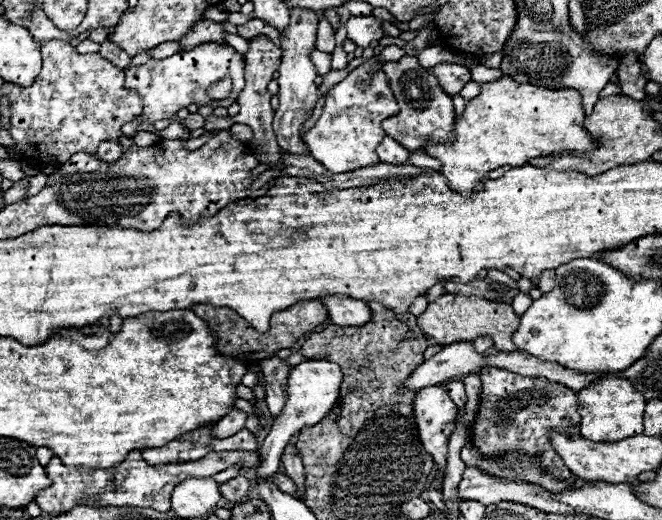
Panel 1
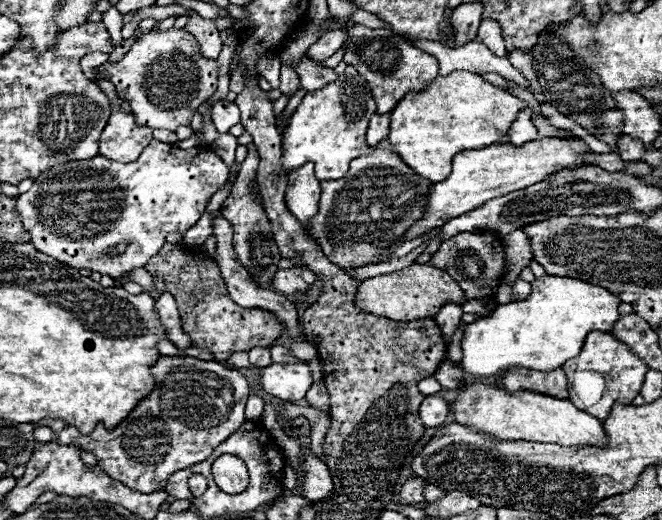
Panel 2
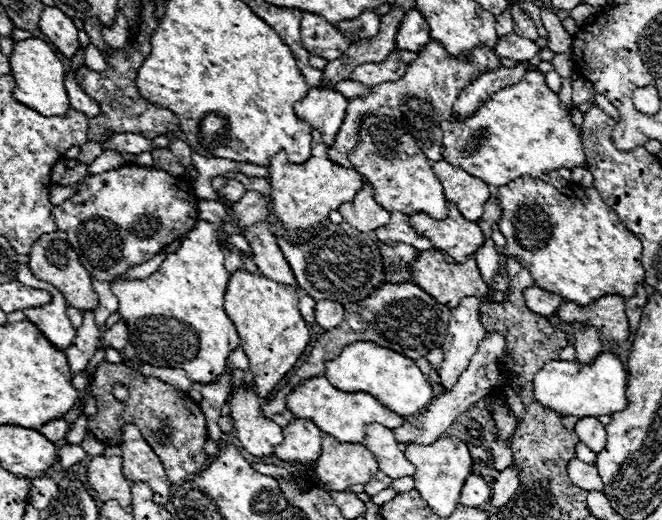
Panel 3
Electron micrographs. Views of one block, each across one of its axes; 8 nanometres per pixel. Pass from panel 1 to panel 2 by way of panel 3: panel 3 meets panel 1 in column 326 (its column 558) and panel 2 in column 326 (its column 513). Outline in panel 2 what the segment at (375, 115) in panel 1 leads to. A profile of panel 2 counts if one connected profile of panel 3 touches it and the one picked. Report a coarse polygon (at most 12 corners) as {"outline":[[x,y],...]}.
{"outline":[[354,66],[306,92],[282,132],[282,172],[346,176],[370,152],[376,102]]}

